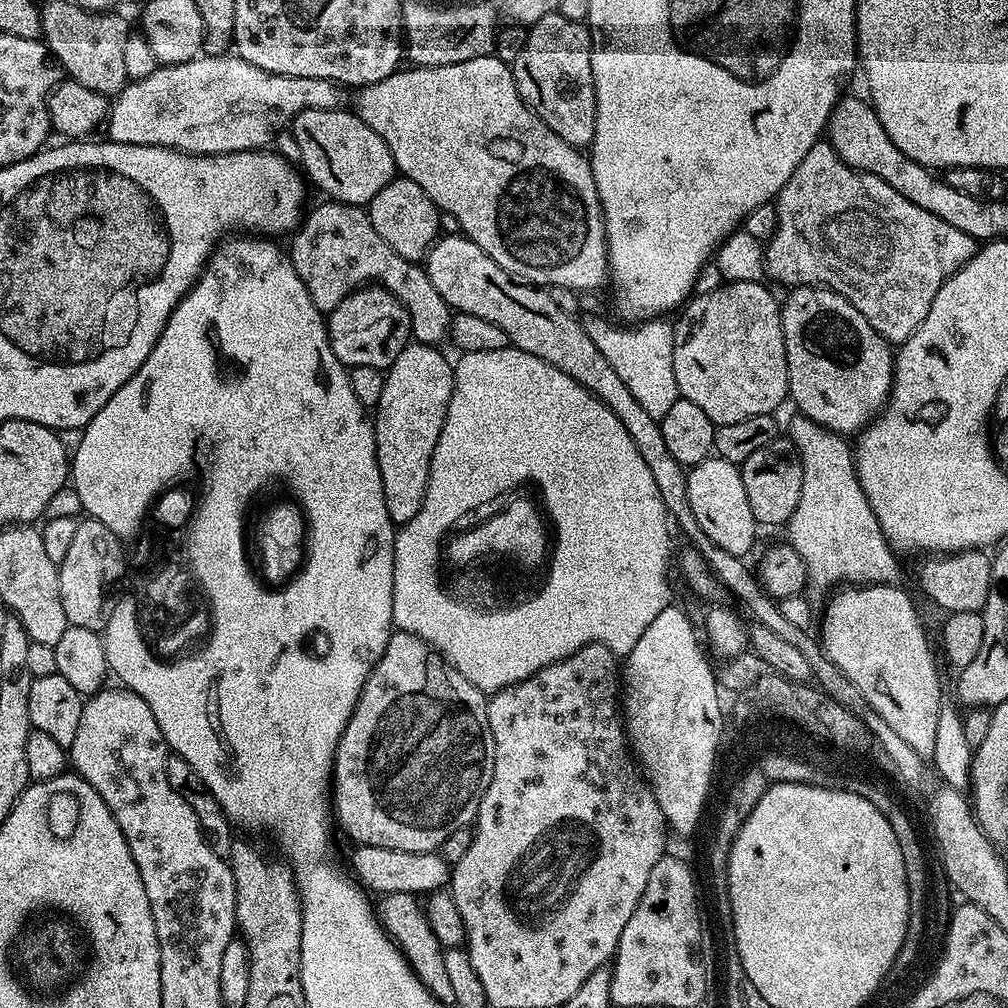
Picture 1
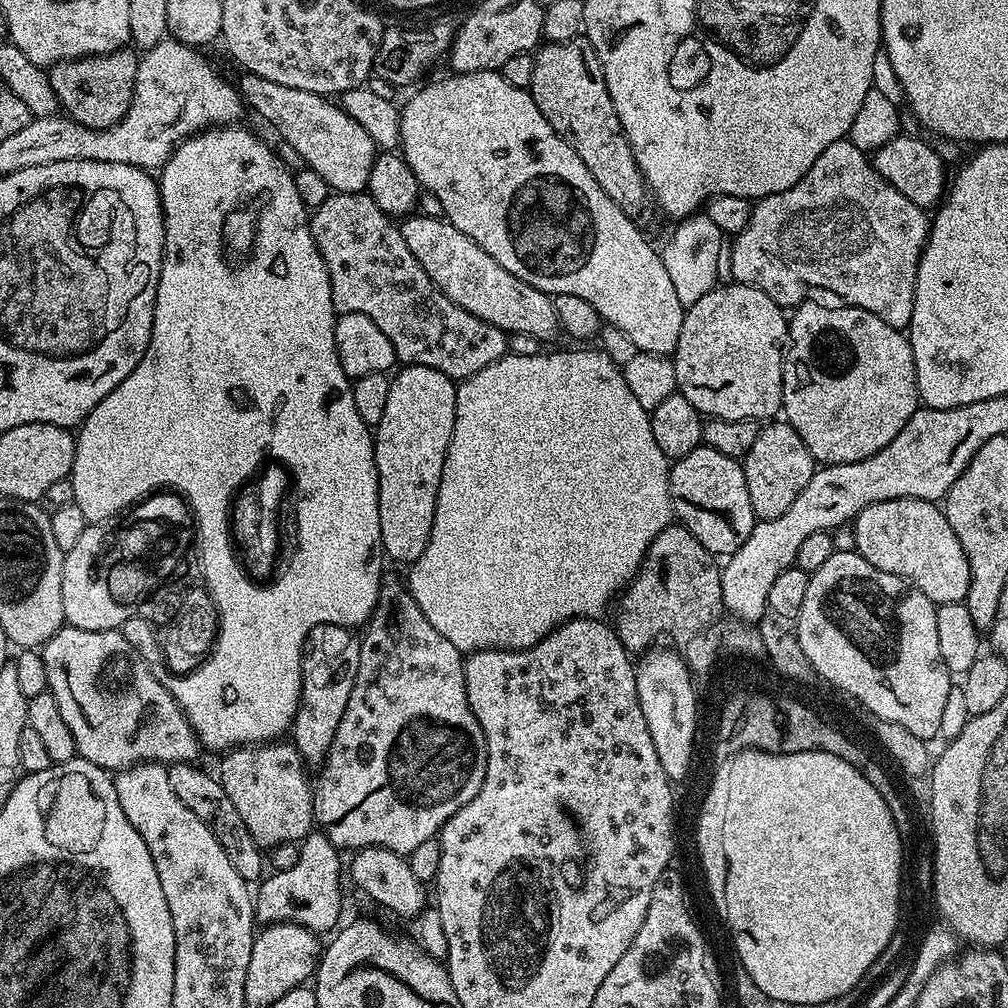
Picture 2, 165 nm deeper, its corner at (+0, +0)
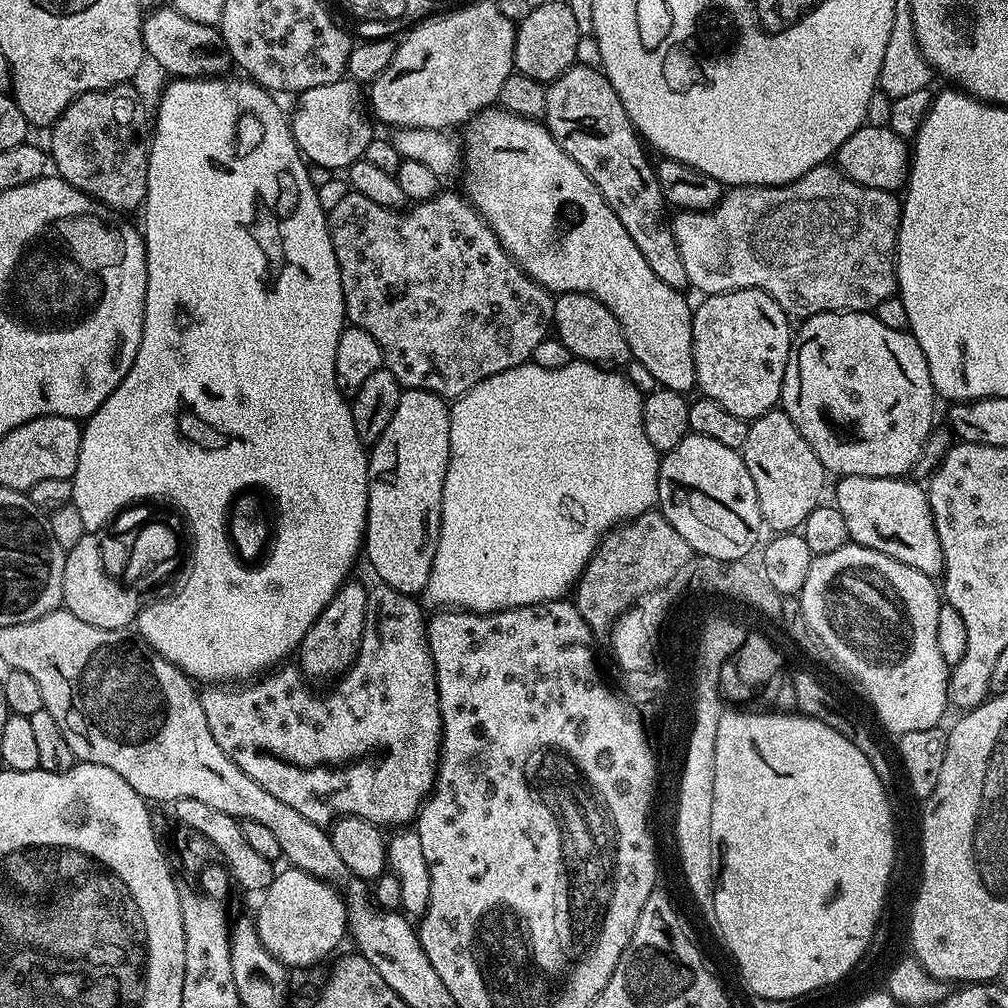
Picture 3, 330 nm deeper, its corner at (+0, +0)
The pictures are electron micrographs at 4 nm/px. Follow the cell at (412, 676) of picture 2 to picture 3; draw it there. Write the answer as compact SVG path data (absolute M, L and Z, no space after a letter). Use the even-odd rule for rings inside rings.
M377 583L368 588L368 601L366 602L366 622L360 649L356 661L348 667L348 671L335 681L336 689L329 696L315 696L310 689L304 688L306 680L299 671L280 666L243 686L208 686L200 692L202 711L206 713L206 722L210 725L210 734L214 734L214 742L222 746L222 750L231 760L239 766L262 790L274 794L286 802L286 806L294 806L298 814L310 818L310 822L321 826L328 826L341 816L357 816L366 818L370 822L387 826L408 826L416 819L420 807L428 799L432 788L436 785L436 774L440 766L440 737L443 736L442 718L440 717L440 703L438 702L438 686L436 685L436 671L434 658L428 649L428 625L426 612L420 609L419 599L416 596L407 596L390 586ZM304 784L308 788L320 788L320 796L304 796Z

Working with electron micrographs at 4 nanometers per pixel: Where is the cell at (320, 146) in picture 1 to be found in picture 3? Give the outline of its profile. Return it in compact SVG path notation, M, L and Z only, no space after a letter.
M161 6L151 9L144 16L142 26L142 42L145 53L172 78L199 80L201 78L220 78L227 68L233 67L232 56L224 48L224 39L219 27L190 22L186 14L178 14L171 6Z

